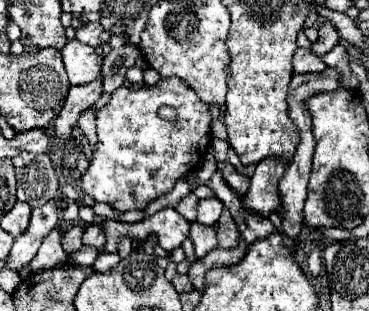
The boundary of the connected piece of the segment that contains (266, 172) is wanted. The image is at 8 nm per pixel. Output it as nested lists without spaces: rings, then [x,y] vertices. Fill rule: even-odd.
[[[266,158],[256,166],[254,176],[250,178],[250,188],[244,196],[242,208],[248,212],[256,212],[264,218],[270,216],[270,212],[276,212],[278,208],[278,182],[286,172],[284,162],[278,158]]]

